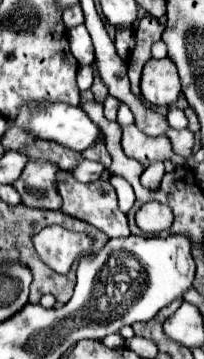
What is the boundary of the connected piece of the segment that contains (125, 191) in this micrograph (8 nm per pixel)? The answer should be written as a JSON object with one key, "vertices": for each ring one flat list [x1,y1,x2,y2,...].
{"vertices":[[111,176,111,184,113,184,113,188,115,188,117,196,119,196,119,208,123,212,129,212,133,202,135,202,135,192,133,192,131,184,121,176]]}

